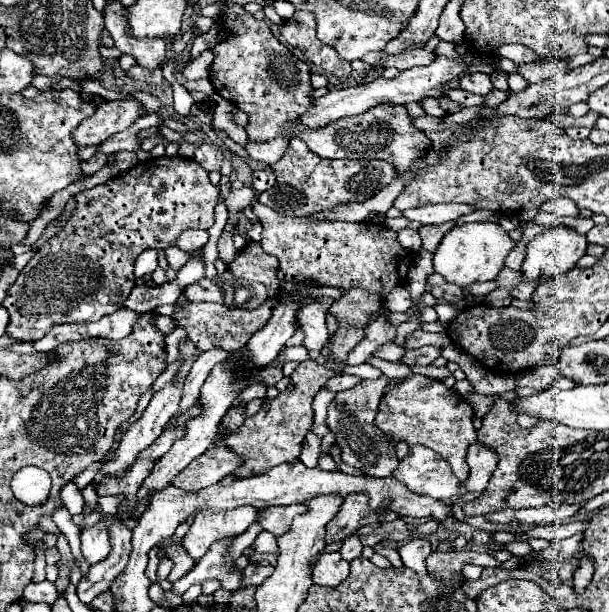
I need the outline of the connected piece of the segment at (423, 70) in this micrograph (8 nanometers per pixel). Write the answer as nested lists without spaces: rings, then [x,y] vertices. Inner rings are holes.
[[[435,57],[435,61],[427,67],[411,67],[407,71],[401,71],[397,77],[393,79],[385,79],[379,77],[371,83],[365,85],[349,85],[343,89],[335,89],[329,91],[325,97],[319,97],[315,107],[311,107],[311,111],[307,111],[301,117],[301,123],[315,129],[315,127],[325,127],[327,123],[347,117],[347,115],[359,115],[375,105],[381,103],[411,103],[411,101],[421,101],[425,97],[439,97],[443,93],[443,89],[447,87],[449,81],[453,81],[461,71],[465,69],[465,65],[461,63],[461,59],[447,59],[447,57]]]

